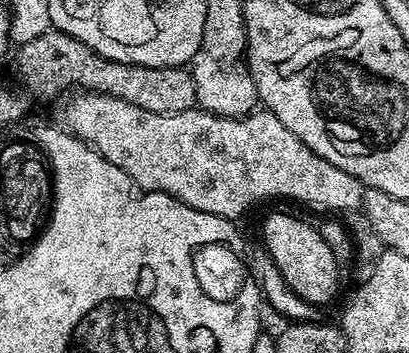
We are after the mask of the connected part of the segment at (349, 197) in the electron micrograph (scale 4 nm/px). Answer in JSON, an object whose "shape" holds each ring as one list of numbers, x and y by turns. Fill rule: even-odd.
{"shape":[[75,93,71,97,72,99,63,107,62,126,66,130,77,136,83,143,88,143,97,153,101,153,101,157,105,157,105,161,117,165,117,169,124,171,142,190,164,191,166,195,171,195,177,201,189,205,201,213,213,213,217,217,225,217,235,221,238,220,238,215,245,214,254,203,259,203,262,199,271,199,274,195,280,195,283,199,296,199,297,202,308,203,311,207,324,207,325,210,331,211,327,213,351,211,354,207,356,210,363,202,365,188,359,180,353,178,349,173,337,169,337,165,329,165,329,161,314,155,301,140,293,137,293,133,289,133,289,129,285,129,285,125,281,125,281,121,277,121,277,117,273,112,266,109,256,109,250,115,244,115,238,119,230,119,224,115,214,115,202,109,192,109,190,111,182,111,181,113,173,113,172,115,169,113,153,113,149,109,141,109,124,99,98,93]]}

